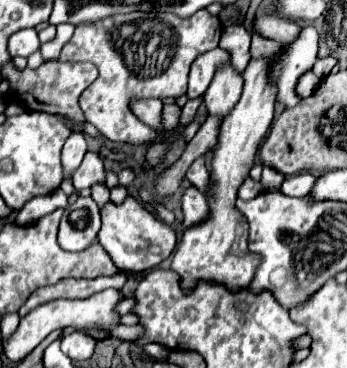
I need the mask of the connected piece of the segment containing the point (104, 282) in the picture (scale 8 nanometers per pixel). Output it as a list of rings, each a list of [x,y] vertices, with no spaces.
[[[114,274],[114,276],[100,276],[94,280],[62,280],[60,284],[52,284],[52,286],[44,286],[38,288],[36,292],[30,294],[30,298],[22,304],[20,308],[20,316],[26,316],[36,304],[44,304],[50,300],[58,300],[58,298],[66,298],[66,300],[82,300],[88,298],[96,292],[114,288],[114,290],[122,290],[122,286],[126,284],[126,274]]]

